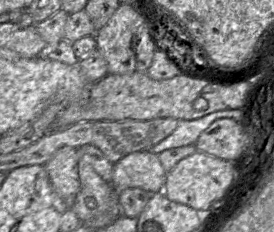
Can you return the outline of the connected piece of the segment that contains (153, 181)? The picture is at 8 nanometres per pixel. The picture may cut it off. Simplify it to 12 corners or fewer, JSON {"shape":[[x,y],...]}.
{"shape":[[137,151],[114,163],[111,185],[163,192],[157,154]]}

